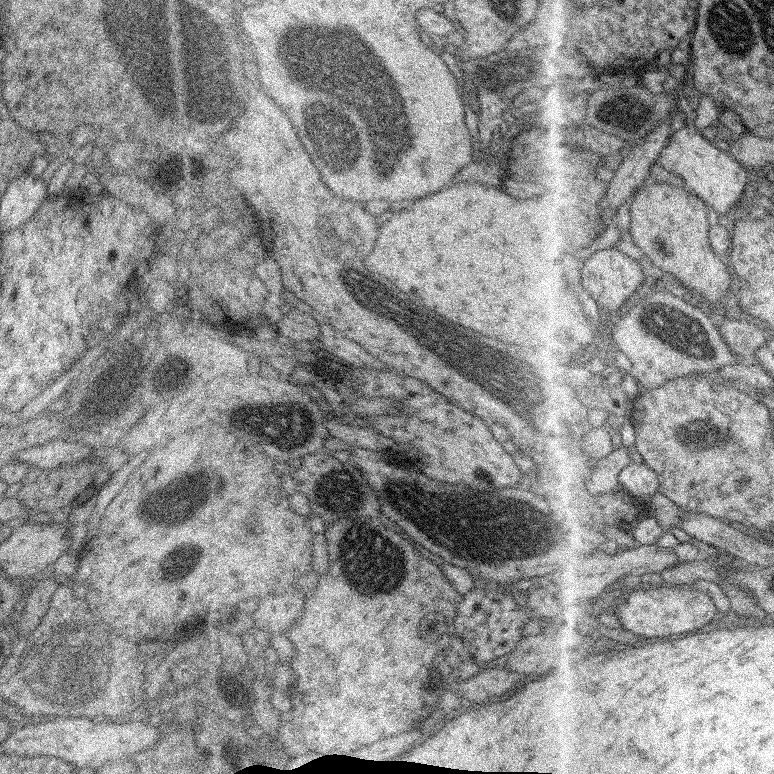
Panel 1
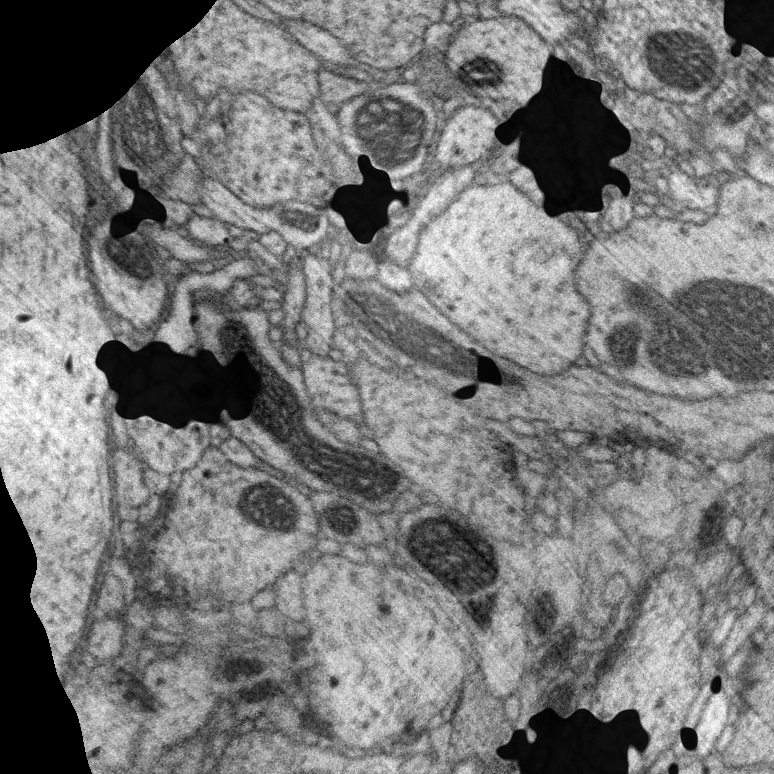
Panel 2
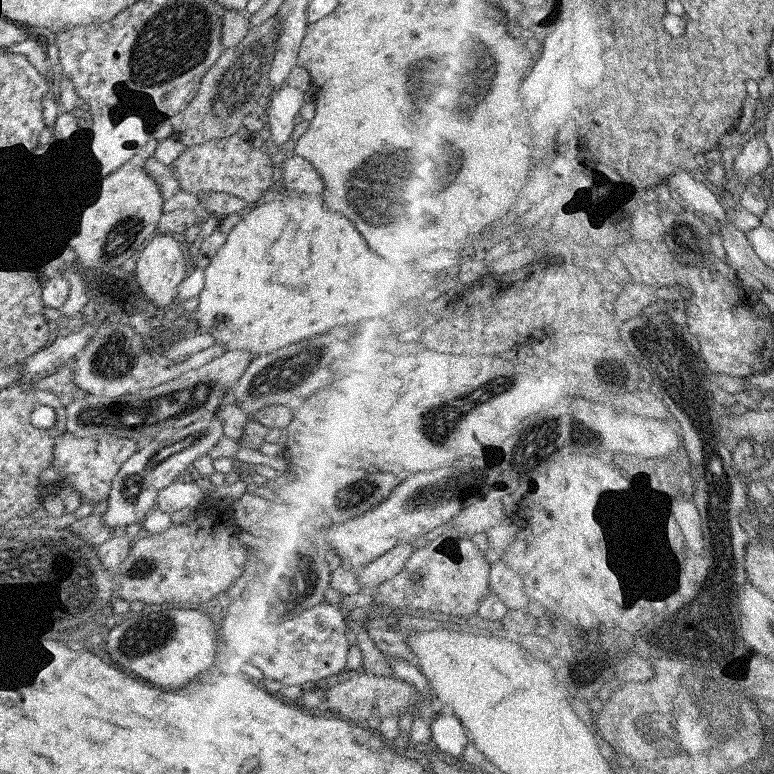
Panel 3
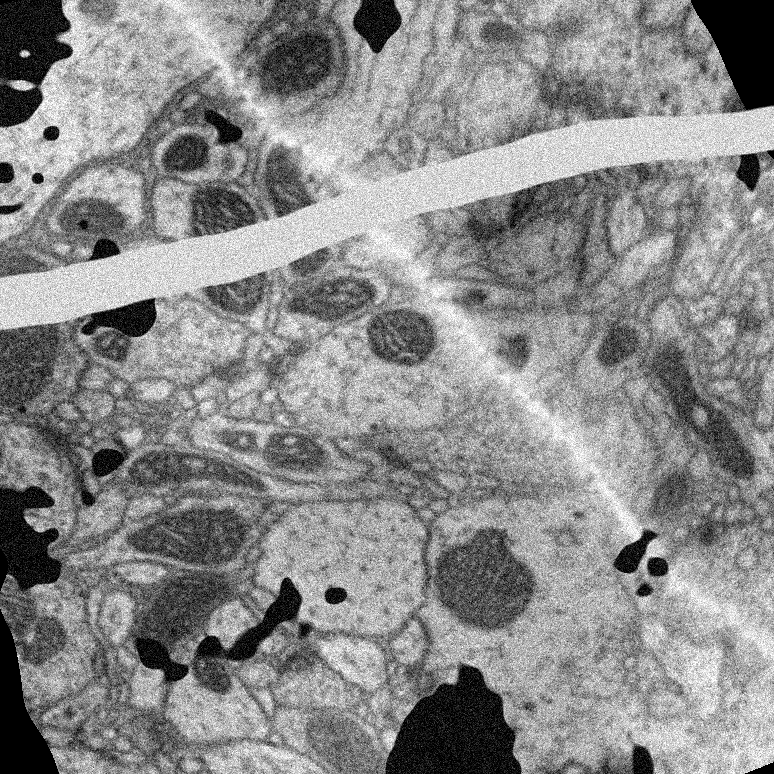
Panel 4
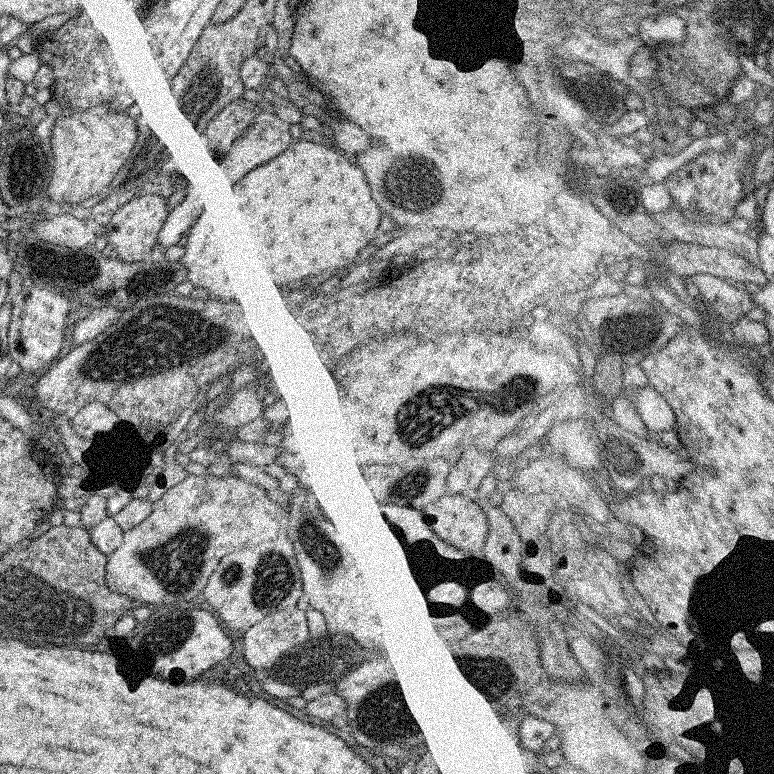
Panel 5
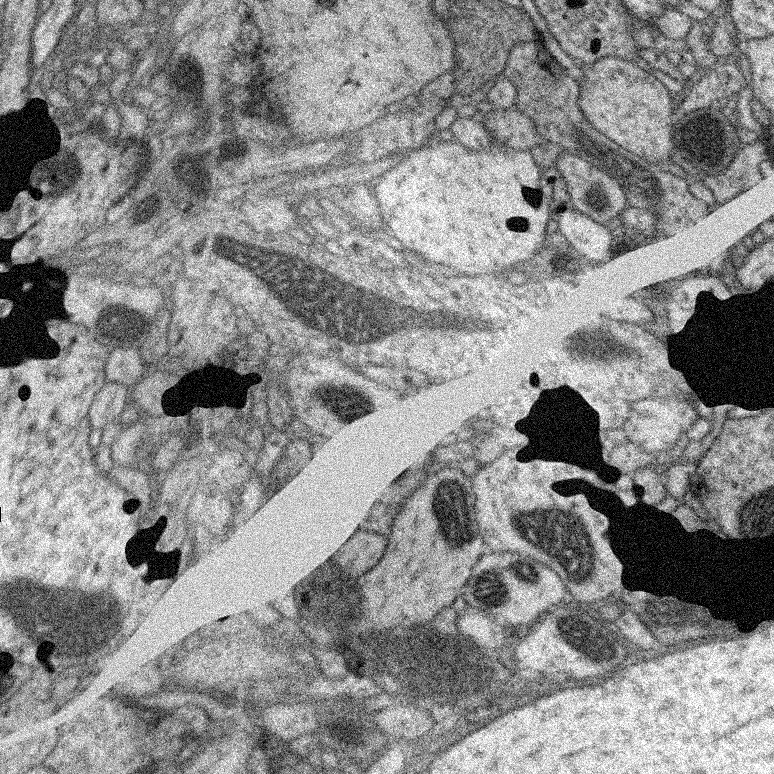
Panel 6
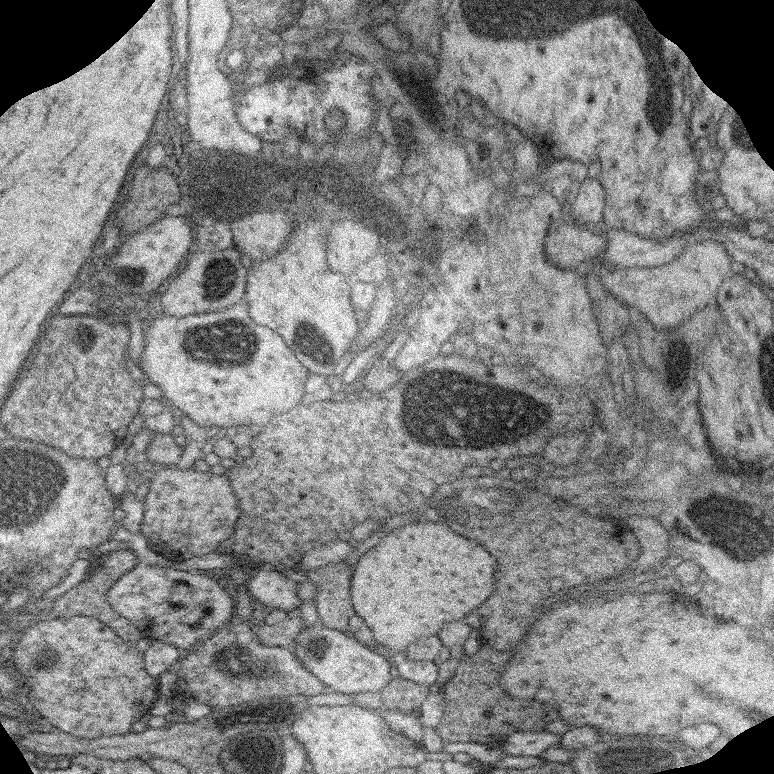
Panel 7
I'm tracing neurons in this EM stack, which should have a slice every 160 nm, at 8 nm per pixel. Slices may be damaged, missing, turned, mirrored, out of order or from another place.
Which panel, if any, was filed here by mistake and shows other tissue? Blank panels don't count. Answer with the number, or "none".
none

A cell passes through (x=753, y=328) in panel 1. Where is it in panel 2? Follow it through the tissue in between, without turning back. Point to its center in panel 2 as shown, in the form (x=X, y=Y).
(x=335, y=90)

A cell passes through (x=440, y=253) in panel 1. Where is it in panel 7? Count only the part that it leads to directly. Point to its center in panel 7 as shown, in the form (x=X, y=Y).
(x=415, y=580)

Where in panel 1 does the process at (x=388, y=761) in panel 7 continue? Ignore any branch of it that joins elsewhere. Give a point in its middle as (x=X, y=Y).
(x=672, y=227)

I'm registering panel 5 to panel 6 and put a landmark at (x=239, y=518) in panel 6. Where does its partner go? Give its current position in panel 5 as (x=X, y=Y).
(x=528, y=531)

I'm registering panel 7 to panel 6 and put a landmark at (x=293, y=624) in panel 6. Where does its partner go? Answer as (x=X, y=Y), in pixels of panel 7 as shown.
(x=360, y=125)

